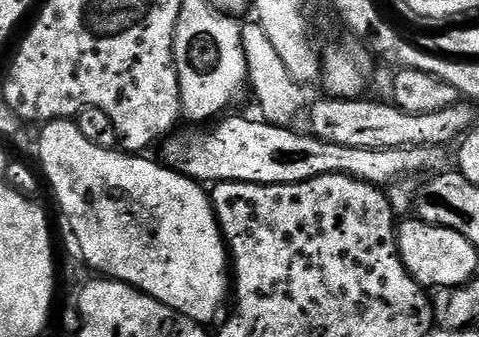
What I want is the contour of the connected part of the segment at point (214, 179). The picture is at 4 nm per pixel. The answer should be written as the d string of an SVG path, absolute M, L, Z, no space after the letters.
M228 115L208 132L191 132L188 136L172 134L162 141L163 156L161 160L172 172L179 172L191 180L198 180L204 186L214 186L233 182L234 184L292 184L305 182L325 174L341 174L363 180L376 186L394 186L406 181L406 176L415 176L418 172L430 173L444 167L442 148L398 148L397 150L353 150L353 146L333 146L317 137L294 132L294 127L271 125L262 118L246 120L243 116Z

